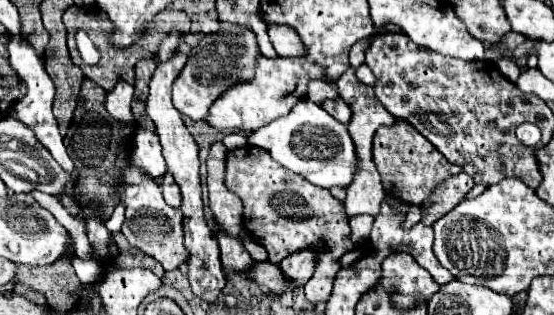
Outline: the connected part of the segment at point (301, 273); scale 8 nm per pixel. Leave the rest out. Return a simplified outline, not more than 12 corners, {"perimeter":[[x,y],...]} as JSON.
{"perimeter":[[322,239],[282,259],[282,271],[304,285],[318,263]]}

